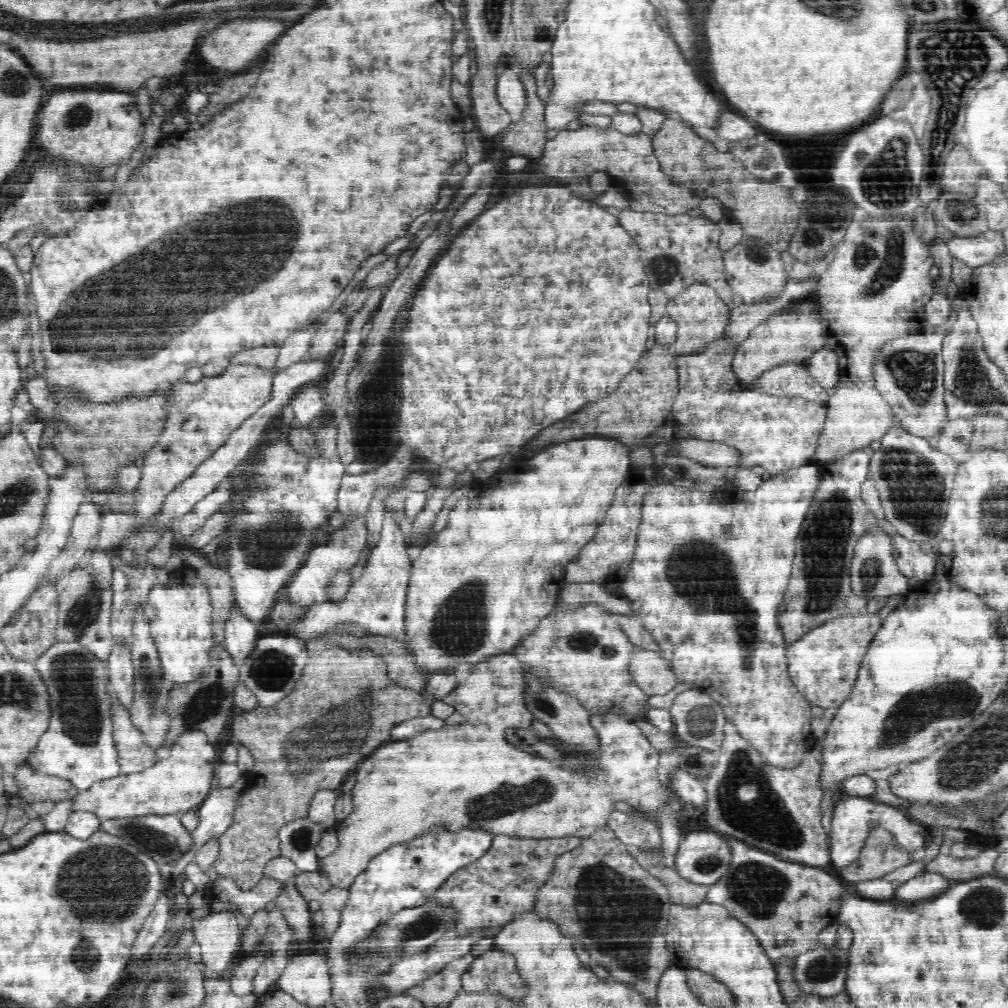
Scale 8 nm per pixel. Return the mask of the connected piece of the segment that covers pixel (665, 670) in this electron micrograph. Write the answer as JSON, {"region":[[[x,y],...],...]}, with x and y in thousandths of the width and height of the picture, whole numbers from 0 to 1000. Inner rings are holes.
{"region":[[[629,640],[622,665],[629,679],[643,691],[661,689],[674,679],[665,658],[652,644]]]}

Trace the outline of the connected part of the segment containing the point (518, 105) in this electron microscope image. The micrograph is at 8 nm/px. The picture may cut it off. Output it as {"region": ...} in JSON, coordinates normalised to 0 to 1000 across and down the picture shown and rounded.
{"region":[[[506,64],[493,75],[491,93],[494,101],[507,112],[510,119],[520,107],[520,86],[514,77],[514,71]]]}

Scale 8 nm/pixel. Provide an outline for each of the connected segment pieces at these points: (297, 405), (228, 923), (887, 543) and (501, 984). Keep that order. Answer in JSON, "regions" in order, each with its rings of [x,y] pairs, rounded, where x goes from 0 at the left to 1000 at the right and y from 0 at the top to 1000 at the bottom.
{"regions":[[[[304,379],[300,381],[290,391],[287,401],[289,401],[293,415],[304,425],[306,419],[312,415],[317,407],[322,406],[321,386],[313,379]]],[[[233,902],[209,903],[191,917],[191,926],[199,938],[199,951],[216,965],[224,965],[228,951],[237,942],[241,922],[234,916]]],[[[875,517],[863,518],[867,522],[859,522],[855,532],[848,540],[845,560],[846,586],[849,589],[860,591],[860,593],[871,593],[887,591],[887,589],[898,589],[907,583],[909,576],[896,569],[887,555],[889,546],[886,537],[886,529],[881,528]]],[[[490,940],[480,946],[472,947],[466,962],[461,964],[457,973],[462,984],[497,982],[506,984],[505,988],[518,988],[520,985],[518,970],[512,963],[510,952],[506,947]]]]}

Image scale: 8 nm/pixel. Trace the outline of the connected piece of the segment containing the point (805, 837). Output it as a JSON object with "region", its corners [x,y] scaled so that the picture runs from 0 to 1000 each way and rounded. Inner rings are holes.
{"region":[[[722,717],[710,748],[711,754],[698,776],[702,795],[700,808],[706,823],[714,823],[776,853],[812,860],[824,855],[824,830],[813,816],[818,785],[814,778],[815,760],[807,747],[800,749],[790,764],[777,765],[756,753]]]}

